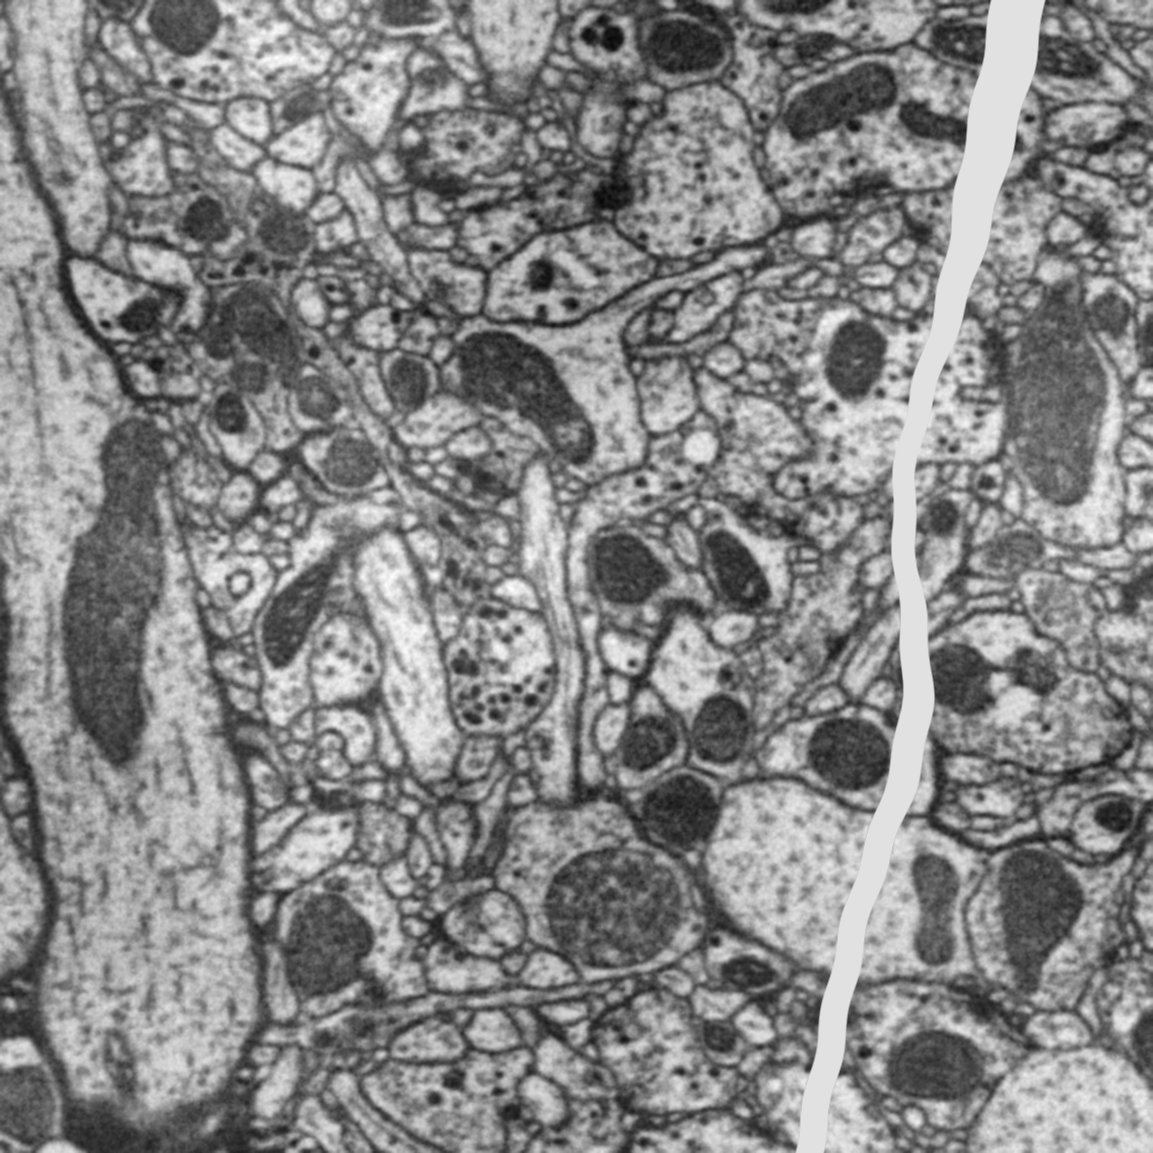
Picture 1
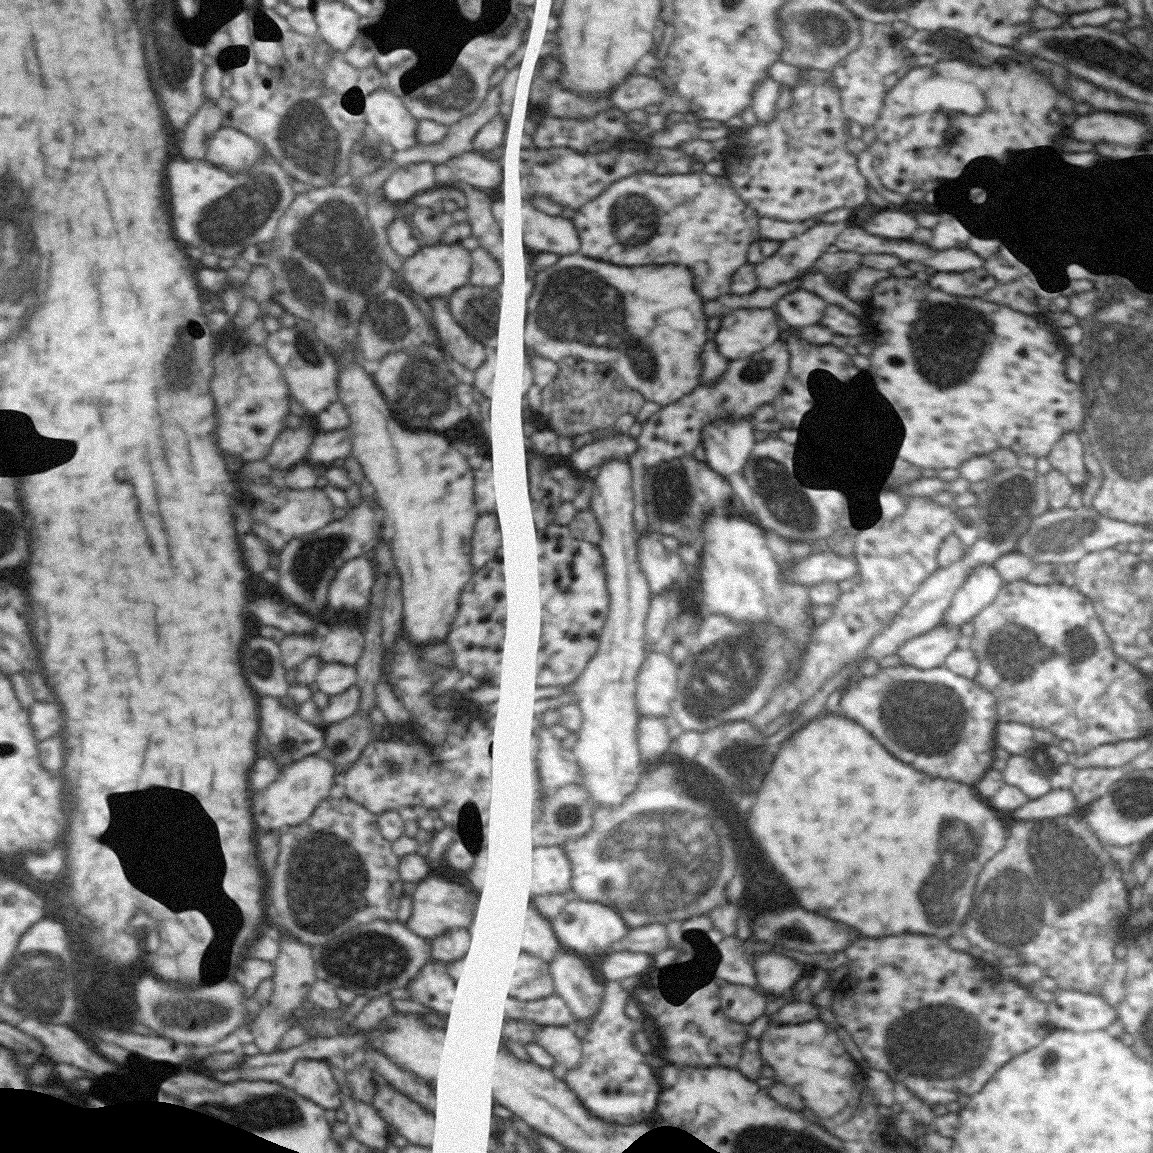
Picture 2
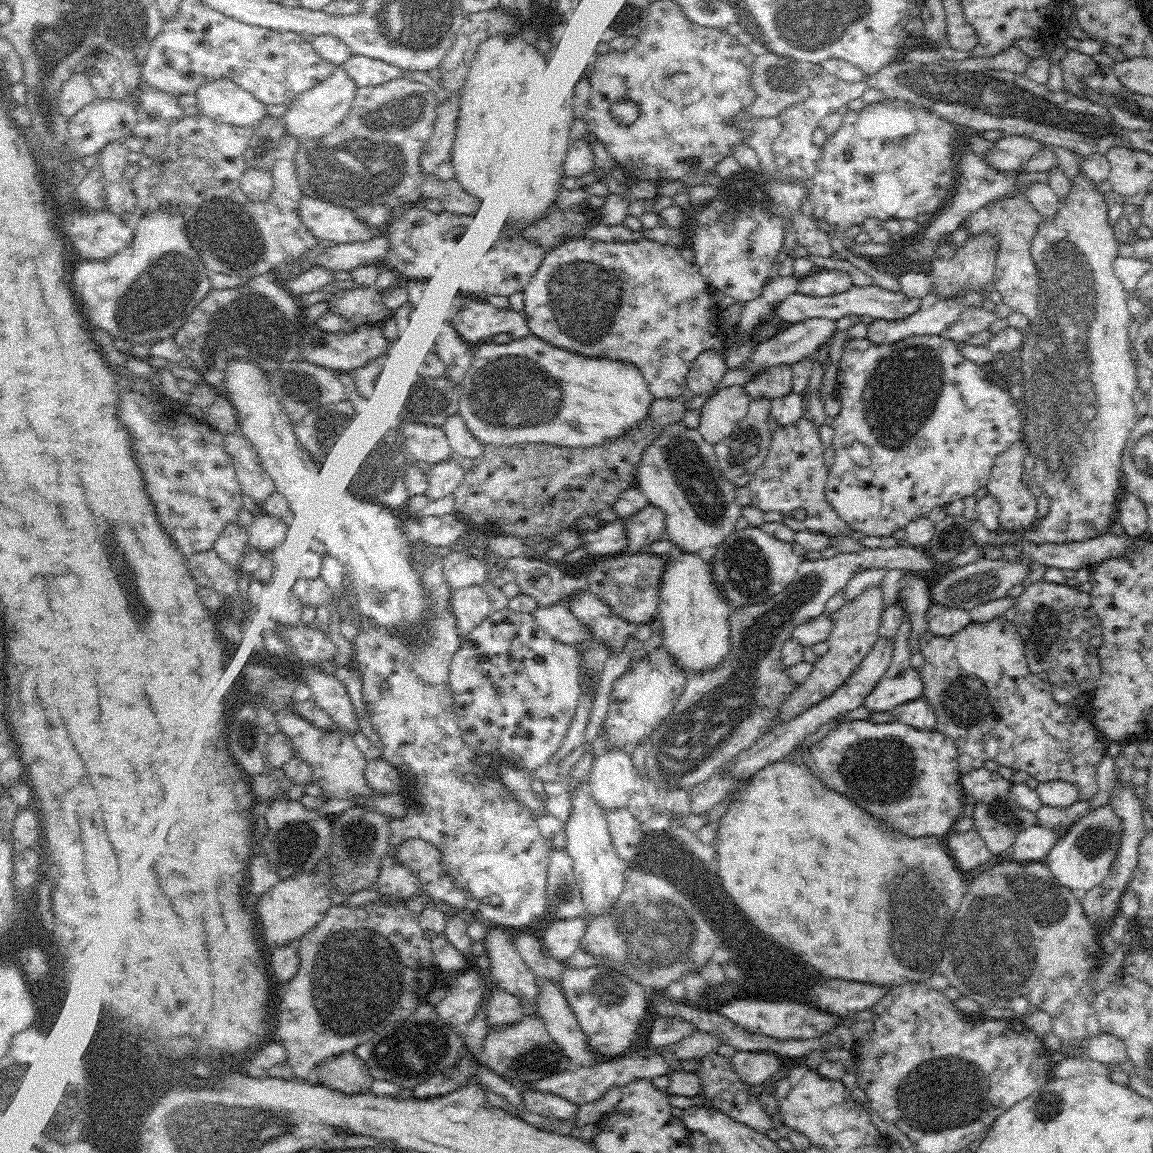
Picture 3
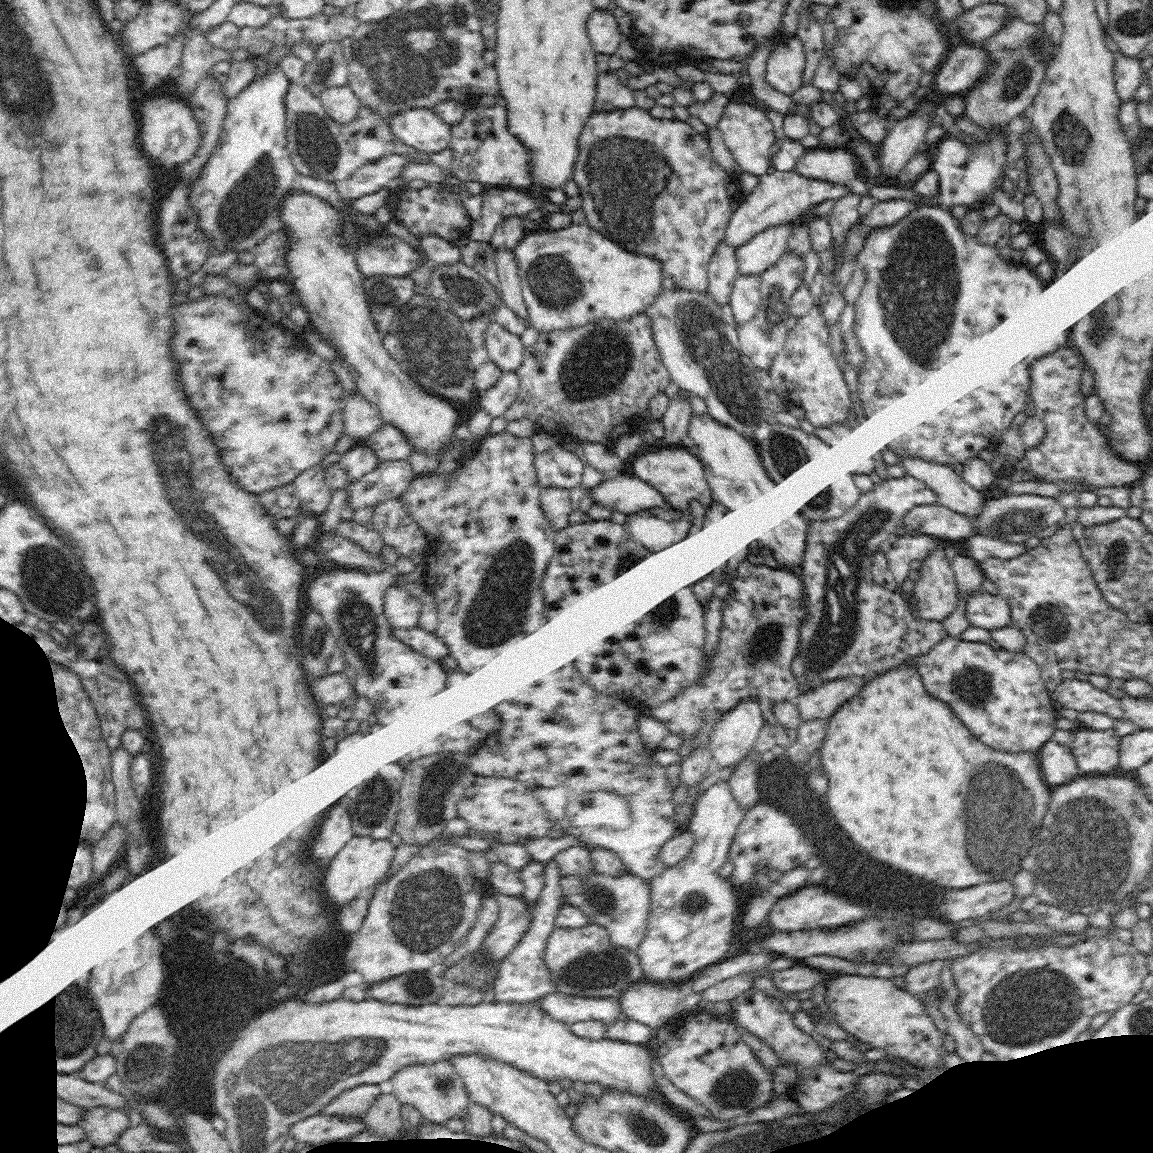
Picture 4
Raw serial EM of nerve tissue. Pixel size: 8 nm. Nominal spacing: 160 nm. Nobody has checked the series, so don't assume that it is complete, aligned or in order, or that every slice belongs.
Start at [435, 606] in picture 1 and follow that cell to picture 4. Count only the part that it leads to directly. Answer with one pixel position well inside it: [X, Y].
[556, 504]

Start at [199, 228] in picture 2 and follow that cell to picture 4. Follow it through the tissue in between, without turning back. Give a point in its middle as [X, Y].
[238, 195]

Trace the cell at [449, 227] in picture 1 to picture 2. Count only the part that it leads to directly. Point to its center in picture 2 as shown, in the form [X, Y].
[471, 169]

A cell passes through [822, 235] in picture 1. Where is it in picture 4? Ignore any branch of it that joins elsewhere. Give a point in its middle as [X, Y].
[840, 167]

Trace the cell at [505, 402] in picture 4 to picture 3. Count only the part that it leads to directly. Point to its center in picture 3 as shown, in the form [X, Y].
[443, 479]

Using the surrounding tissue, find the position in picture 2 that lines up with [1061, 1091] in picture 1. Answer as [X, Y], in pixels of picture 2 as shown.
[1062, 1064]

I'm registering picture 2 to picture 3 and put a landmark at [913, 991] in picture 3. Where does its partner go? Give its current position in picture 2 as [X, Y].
[921, 946]

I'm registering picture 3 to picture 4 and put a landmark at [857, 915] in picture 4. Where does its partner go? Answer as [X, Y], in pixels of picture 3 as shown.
[776, 1010]

